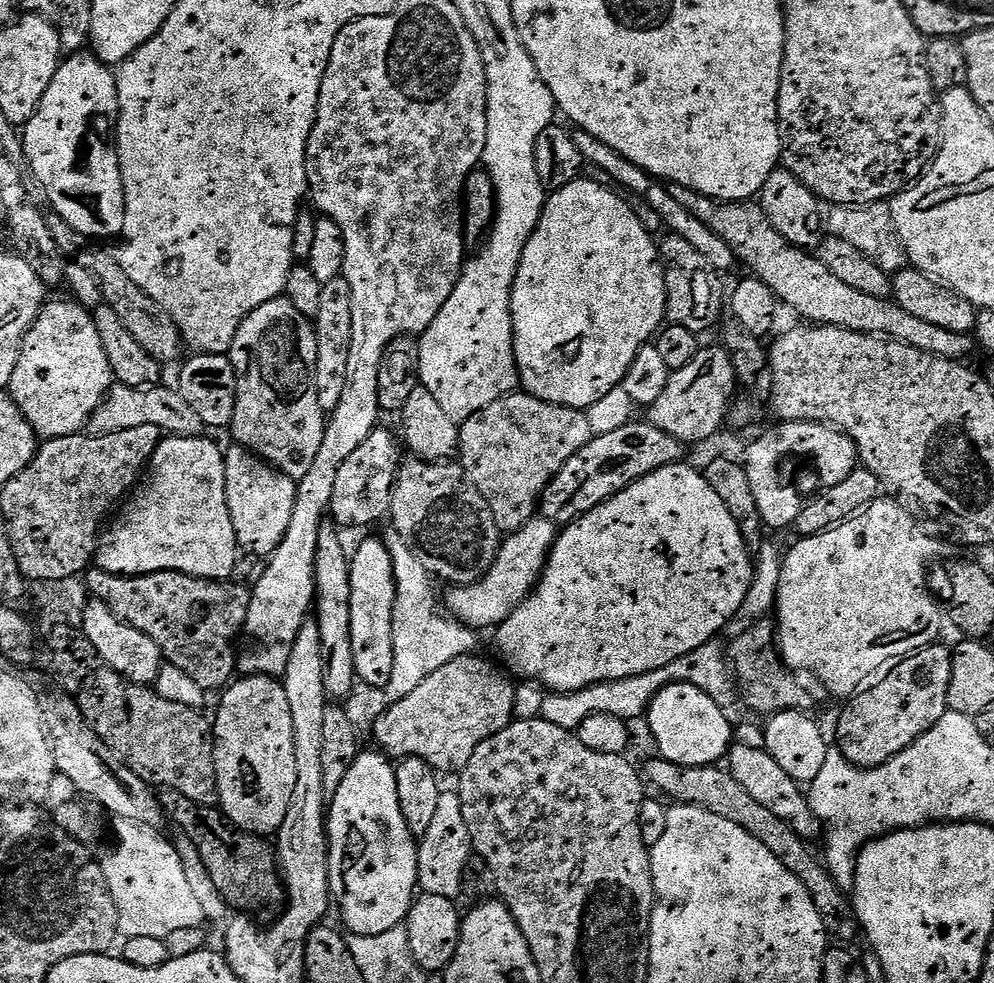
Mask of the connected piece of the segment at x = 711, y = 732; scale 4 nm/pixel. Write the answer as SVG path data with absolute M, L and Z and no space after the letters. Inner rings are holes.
M671 684L653 698L646 713L646 725L663 759L678 766L719 765L734 743L734 724L724 712L727 711L710 694L702 694L698 686Z

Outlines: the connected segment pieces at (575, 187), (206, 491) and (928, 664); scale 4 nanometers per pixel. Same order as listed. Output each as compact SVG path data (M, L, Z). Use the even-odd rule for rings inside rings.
M581 178L570 182L570 186L562 186L555 189L545 199L544 209L538 218L538 226L534 230L534 234L530 234L530 242L526 242L526 250L522 250L522 262L518 266L518 274L514 278L514 290L512 291L512 337L514 338L514 354L516 355L516 370L518 373L518 384L523 391L529 392L534 398L542 398L542 402L554 402L558 406L570 406L571 408L579 408L587 410L590 406L594 406L594 402L598 402L598 398L610 394L610 390L621 387L626 378L626 374L630 370L630 366L634 362L634 358L638 354L638 350L642 350L645 344L649 343L659 333L662 325L665 323L666 317L666 282L664 281L664 266L660 262L660 249L657 241L654 239L653 233L646 230L646 226L642 226L642 222L638 222L638 218L634 214L631 203L627 199L623 200L619 196L619 191L611 192L613 189L606 184L599 184L590 178Z
M207 435L161 439L142 483L119 509L120 517L111 521L112 529L101 535L95 563L103 572L111 576L181 572L203 580L233 579L238 545L226 502L224 452L208 439Z
M944 642L927 644L912 655L895 661L875 683L851 697L847 701L848 708L841 710L840 721L836 724L840 753L859 768L877 768L902 754L902 750L922 738L926 730L950 711L948 687L951 669L952 648Z

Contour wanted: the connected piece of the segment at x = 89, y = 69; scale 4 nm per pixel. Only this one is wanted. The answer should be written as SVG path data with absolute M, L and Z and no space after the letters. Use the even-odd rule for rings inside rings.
M81 50L73 52L67 58L61 59L60 69L54 74L54 82L50 82L50 90L46 90L46 94L42 94L42 102L38 106L38 110L34 114L34 118L30 118L28 124L22 128L22 143L24 145L23 159L28 160L28 164L32 167L32 172L36 175L38 183L44 187L44 192L48 195L48 200L52 203L51 211L57 216L61 216L66 223L74 230L78 230L78 234L89 238L95 238L97 241L108 242L111 236L119 237L124 230L126 222L126 198L124 197L124 187L122 186L122 174L120 173L120 159L116 153L116 123L120 117L120 107L118 106L118 86L116 85L116 72L109 65L96 57L96 53L91 50Z

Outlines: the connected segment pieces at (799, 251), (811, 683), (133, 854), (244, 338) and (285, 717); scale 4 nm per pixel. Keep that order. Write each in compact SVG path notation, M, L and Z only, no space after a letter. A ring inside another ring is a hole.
M677 184L671 185L670 189L674 200L690 210L707 229L718 234L718 237L730 246L735 259L741 263L743 261L755 279L766 282L766 286L774 290L777 301L783 307L785 304L786 307L793 308L804 319L801 321L812 326L829 324L842 330L883 336L947 360L964 362L969 359L967 356L978 352L975 335L966 332L954 334L954 330L933 326L931 322L902 310L902 306L898 306L891 298L874 298L874 294L865 294L863 290L854 290L854 286L841 282L835 274L826 270L819 255L813 254L807 248L799 248L786 242L786 238L782 238L782 234L774 230L770 218L766 218L759 203L746 200L715 200Z
M765 618L747 625L745 632L740 632L732 640L732 645L727 645L728 662L732 666L732 674L736 677L736 687L741 701L745 700L756 712L771 714L773 712L785 712L786 710L812 710L816 704L816 695L821 695L822 688L811 675L801 674L793 670L782 659L777 648L777 633L774 631L774 624L771 619Z
M116 820L113 825L112 845L99 861L118 910L120 936L164 940L174 930L201 927L205 923L202 906L198 906L186 882L175 843L166 840L161 831L133 820Z
M283 295L255 308L244 320L232 339L230 359L236 371L236 409L230 433L237 445L255 452L260 459L277 468L291 480L306 478L314 458L322 447L326 413L318 402L318 338L316 325Z
M244 676L229 684L221 696L224 697L220 700L216 720L214 716L218 804L236 827L244 832L267 837L280 831L282 818L286 818L286 810L290 810L290 800L298 782L294 760L294 718L290 718L290 701L286 699L283 683L270 676Z

